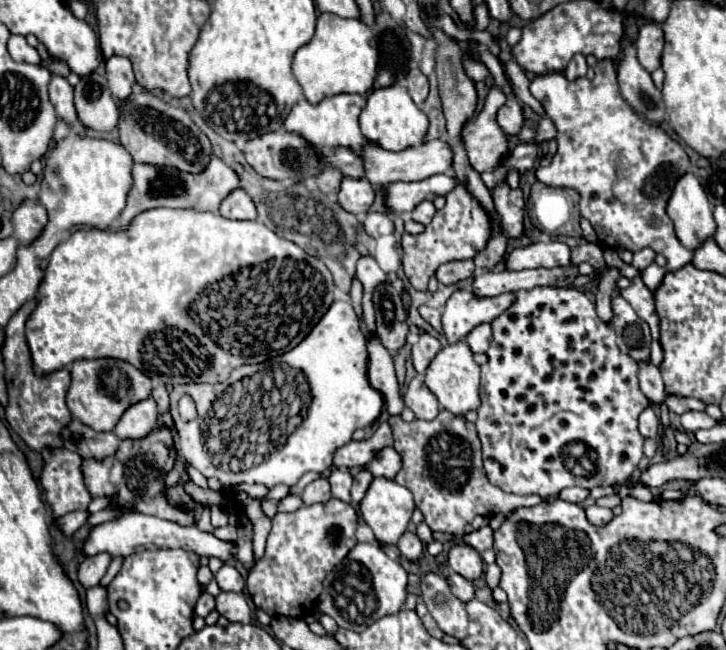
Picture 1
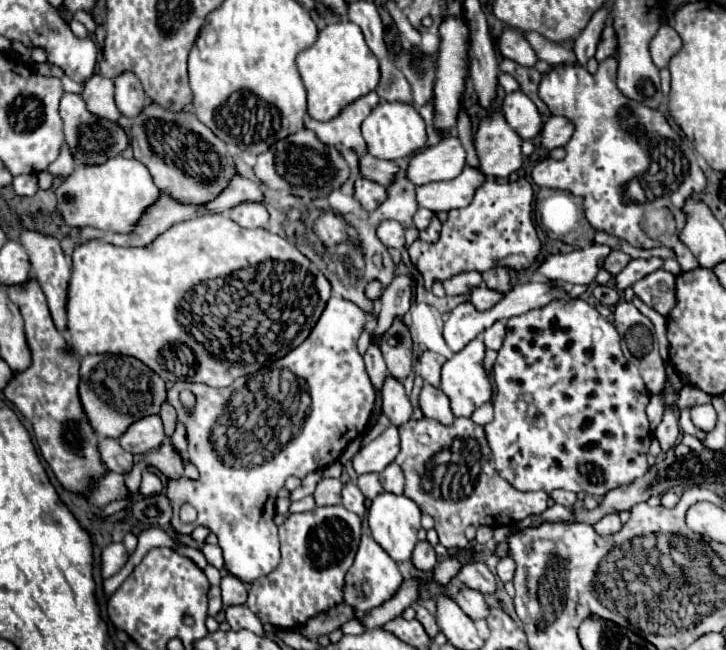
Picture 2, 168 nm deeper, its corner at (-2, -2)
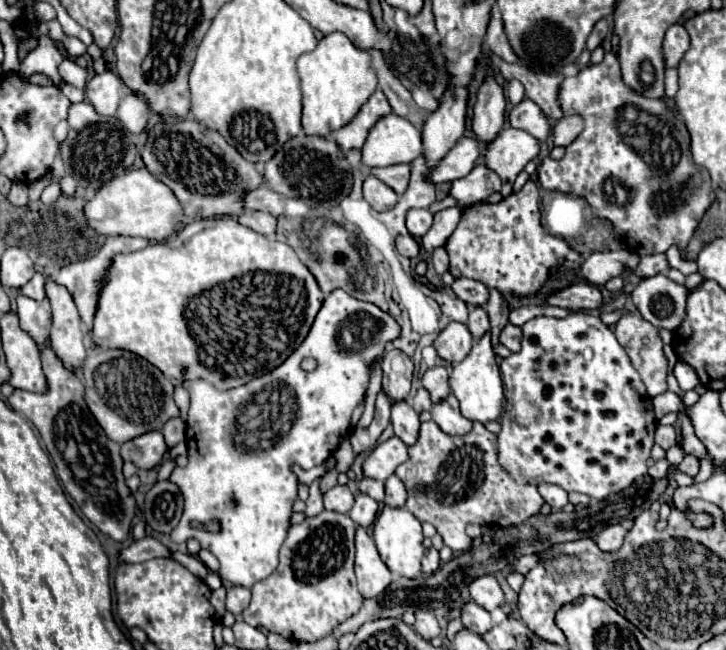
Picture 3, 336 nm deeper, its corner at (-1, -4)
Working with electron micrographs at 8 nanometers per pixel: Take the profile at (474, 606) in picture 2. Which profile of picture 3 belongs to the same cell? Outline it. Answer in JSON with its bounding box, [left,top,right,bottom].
[461,601,491,633]

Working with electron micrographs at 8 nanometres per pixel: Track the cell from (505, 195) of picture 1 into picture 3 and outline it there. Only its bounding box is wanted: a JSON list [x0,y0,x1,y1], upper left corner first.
[445,181,569,295]

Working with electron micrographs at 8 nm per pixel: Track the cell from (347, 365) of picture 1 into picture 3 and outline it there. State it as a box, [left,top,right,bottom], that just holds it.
[169,289,399,587]

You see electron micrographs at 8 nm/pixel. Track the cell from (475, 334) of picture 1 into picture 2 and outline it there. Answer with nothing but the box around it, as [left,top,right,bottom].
[482,321,506,351]

